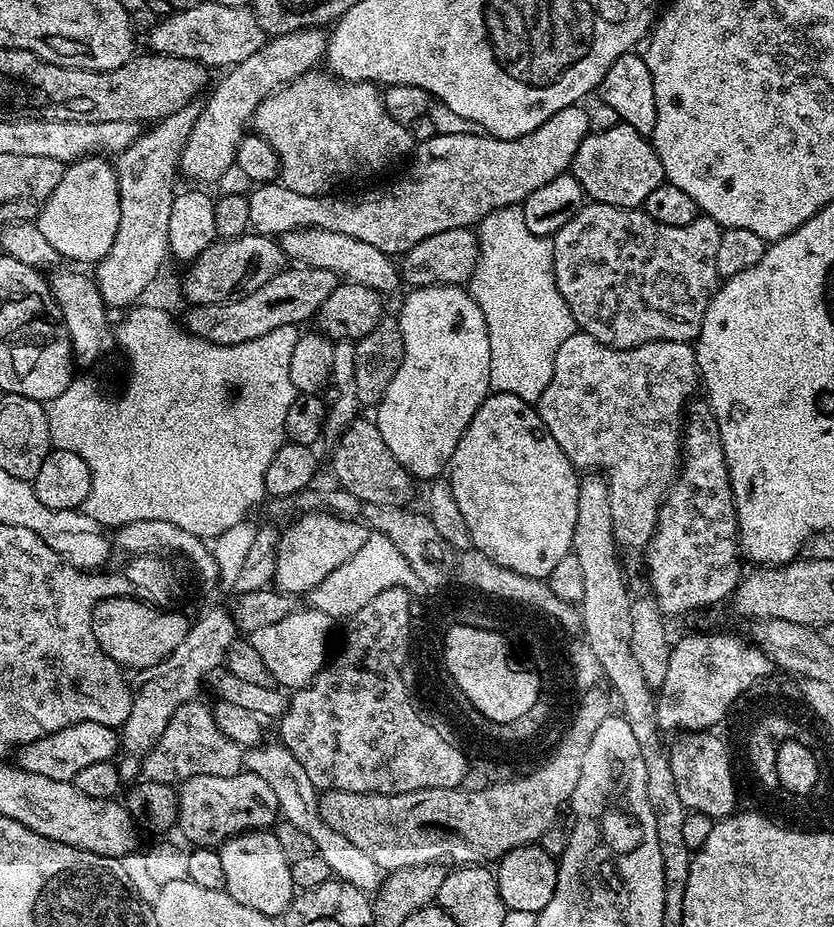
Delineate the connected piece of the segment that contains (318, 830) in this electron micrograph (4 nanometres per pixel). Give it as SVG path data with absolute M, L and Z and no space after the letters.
M265 743L259 750L249 751L246 756L247 771L258 774L258 778L262 778L262 782L266 782L270 790L274 790L279 815L285 821L292 823L298 831L308 834L313 839L316 847L315 855L326 860L326 865L329 866L331 875L335 879L354 886L359 892L375 893L382 883L381 868L376 865L374 858L370 858L370 854L358 850L354 842L338 834L320 817L318 789L312 785L310 778L306 778L302 762L298 762L298 758L294 758L294 754L290 754L290 750L284 747L283 743L275 743L268 745Z

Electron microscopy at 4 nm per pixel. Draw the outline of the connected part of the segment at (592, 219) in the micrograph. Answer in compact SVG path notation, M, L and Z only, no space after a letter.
M585 203L583 208L576 211L574 218L570 218L570 222L566 222L566 226L562 226L562 230L556 232L552 240L552 263L556 270L556 285L570 310L575 327L579 331L593 336L598 343L611 348L637 348L655 340L695 341L702 330L704 315L708 304L712 301L712 293L718 287L716 263L718 262L721 231L720 225L715 220L703 214L697 215L696 220L690 222L690 226L666 226L662 222L654 222L654 218L650 218L640 208L619 208L609 204Z

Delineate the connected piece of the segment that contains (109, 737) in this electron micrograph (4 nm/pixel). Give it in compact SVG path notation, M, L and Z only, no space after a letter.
M78 722L57 732L52 732L49 736L44 736L32 744L23 745L19 749L18 764L27 772L72 782L82 770L98 763L109 763L113 759L112 755L116 751L120 752L121 748L121 737L118 735L117 729L107 728L96 722Z

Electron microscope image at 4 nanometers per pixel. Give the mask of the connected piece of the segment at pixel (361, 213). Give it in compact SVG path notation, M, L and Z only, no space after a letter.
M571 104L558 110L558 114L550 114L550 118L546 118L546 122L542 122L542 126L538 126L530 134L513 140L476 132L432 134L429 140L424 140L421 144L419 141L415 145L414 155L410 160L412 169L401 180L396 180L377 192L344 196L339 200L336 194L298 194L285 188L280 182L253 187L253 192L248 196L250 225L259 235L273 238L279 238L296 228L325 228L338 234L350 234L350 238L358 238L358 242L370 242L370 246L378 246L378 250L383 252L403 254L422 242L422 238L430 238L442 230L472 228L494 210L523 205L524 199L534 190L538 190L538 186L546 186L550 178L558 178L571 169L574 154L588 137L589 131L587 107Z

